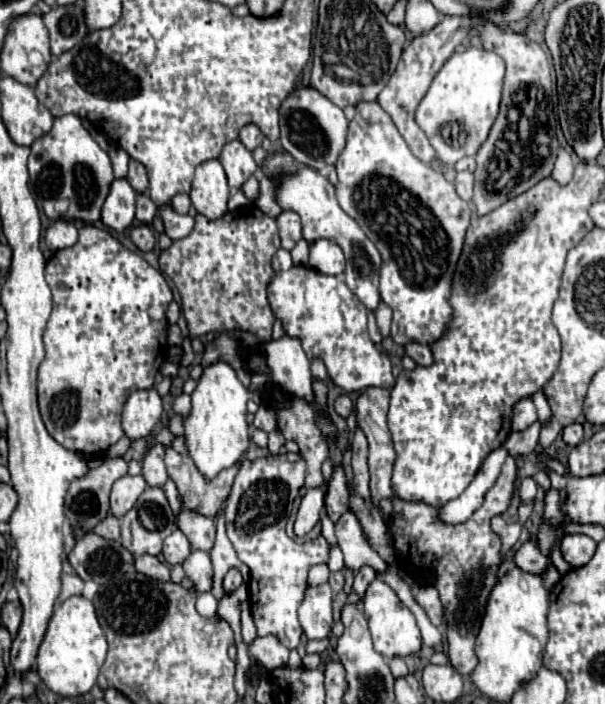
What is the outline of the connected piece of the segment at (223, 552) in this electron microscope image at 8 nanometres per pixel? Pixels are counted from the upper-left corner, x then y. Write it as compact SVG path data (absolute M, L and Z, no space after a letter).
M222 510L216 518L216 542L214 542L214 548L210 550L210 558L212 558L212 566L214 566L214 586L212 586L212 594L216 596L216 600L222 600L222 596L224 596L222 578L224 578L226 570L230 570L230 568L246 568L246 566L238 560L238 556L236 556L236 552L234 552L228 536L226 536L225 523L225 515Z

